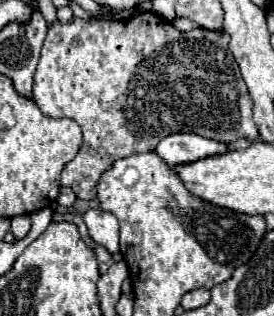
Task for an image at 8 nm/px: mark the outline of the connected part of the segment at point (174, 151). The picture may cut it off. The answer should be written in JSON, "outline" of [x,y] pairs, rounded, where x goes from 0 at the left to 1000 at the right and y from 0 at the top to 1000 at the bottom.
{"outline":[[[631,421],[588,440],[566,484],[602,516],[639,528],[639,522],[675,522],[675,516],[712,516],[726,503],[755,503],[777,491],[821,491],[843,472],[850,465],[836,453],[748,440],[712,421]]]}

